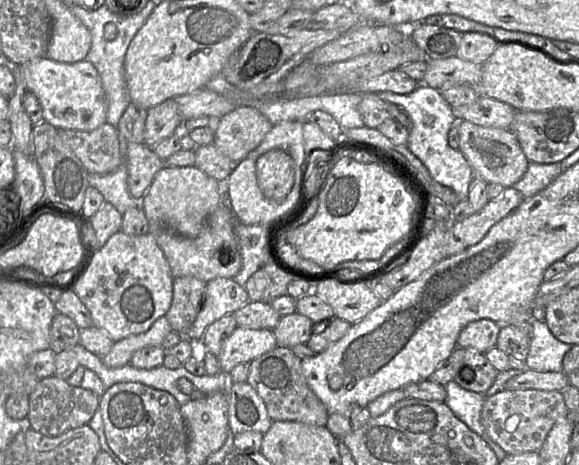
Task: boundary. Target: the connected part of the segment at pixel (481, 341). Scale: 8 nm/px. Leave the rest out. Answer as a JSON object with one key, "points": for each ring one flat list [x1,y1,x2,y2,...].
{"points":[[490,319,471,322,460,332,457,347,471,348,486,353,496,346,500,329,501,325]]}

